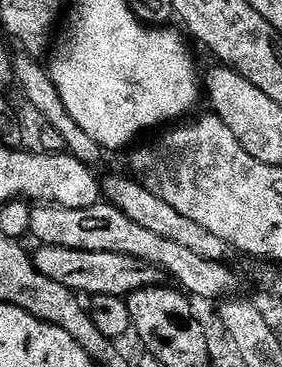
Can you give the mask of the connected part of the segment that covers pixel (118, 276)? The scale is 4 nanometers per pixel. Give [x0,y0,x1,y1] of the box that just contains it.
[34,246,165,297]

